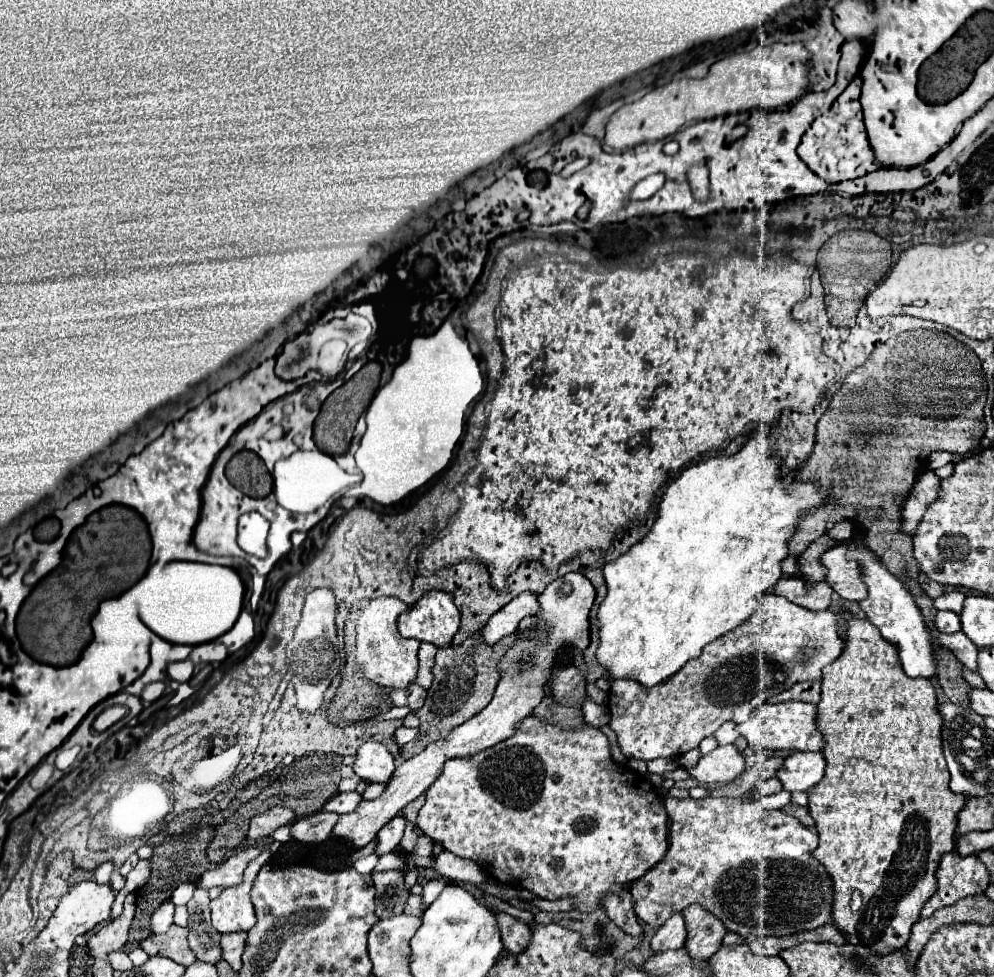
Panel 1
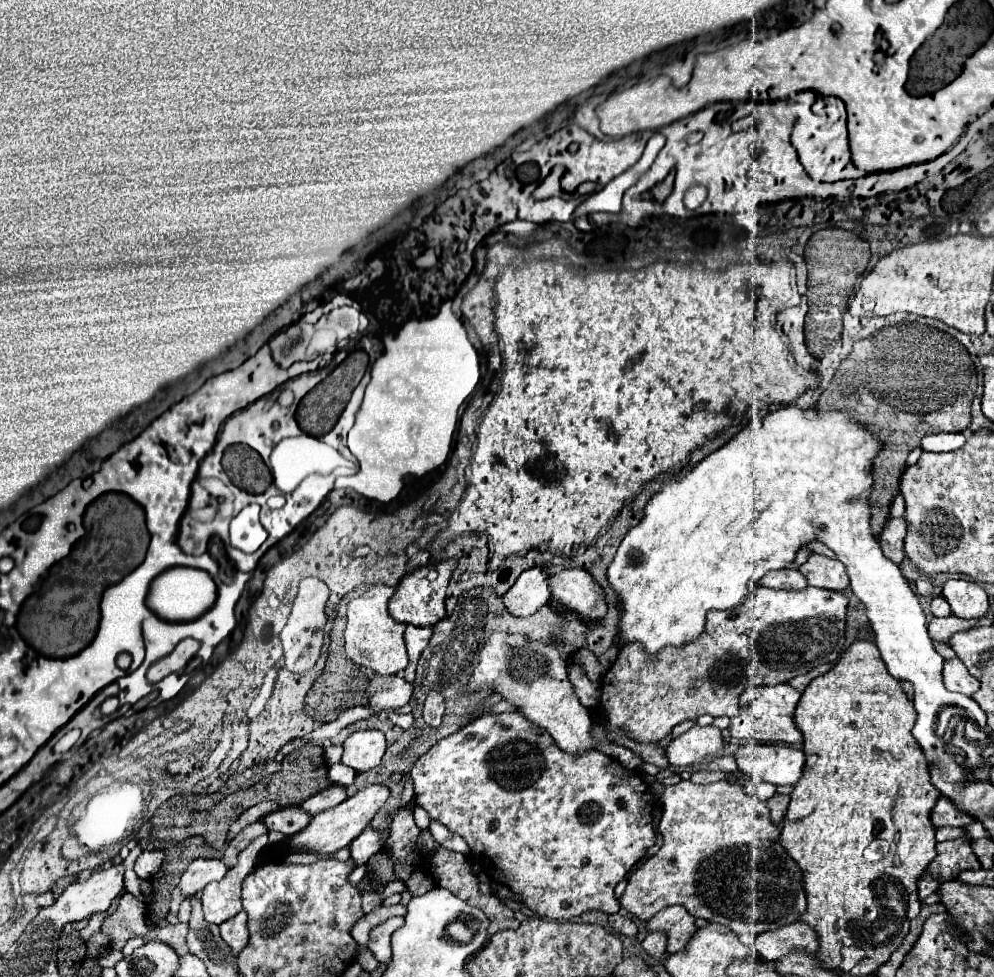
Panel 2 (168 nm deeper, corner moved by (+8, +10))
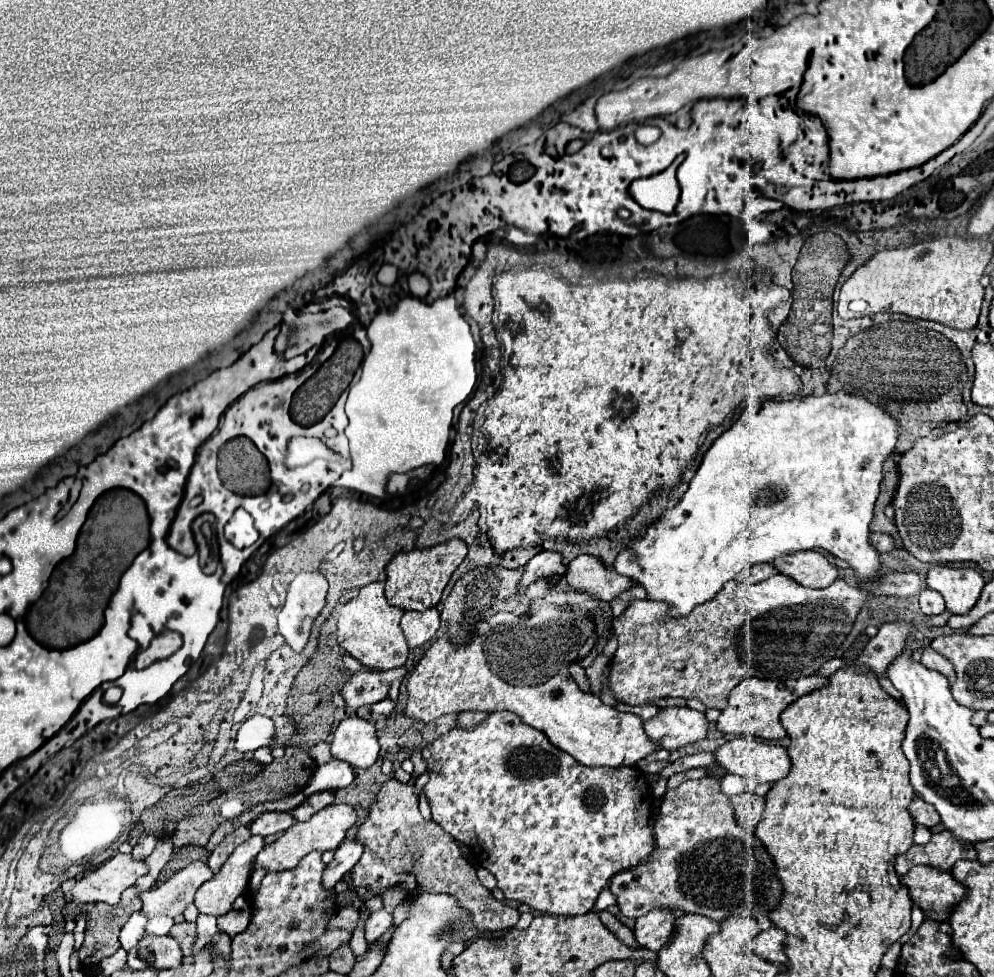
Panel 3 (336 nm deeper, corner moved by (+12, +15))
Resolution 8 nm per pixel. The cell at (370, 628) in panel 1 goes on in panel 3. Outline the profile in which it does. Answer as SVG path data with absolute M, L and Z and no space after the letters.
M372 582L360 588L358 596L348 600L340 608L338 616L338 644L354 656L362 666L372 670L400 668L408 656L408 644L400 630L400 618L404 610L394 608L384 598L384 582Z

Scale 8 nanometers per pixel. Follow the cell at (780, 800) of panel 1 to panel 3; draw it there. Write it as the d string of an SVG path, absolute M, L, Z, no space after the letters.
M726 774L722 778L722 792L726 796L734 796L734 794L742 794L742 792L754 792L756 788L758 788L758 782L754 782L750 778L732 776L732 774Z

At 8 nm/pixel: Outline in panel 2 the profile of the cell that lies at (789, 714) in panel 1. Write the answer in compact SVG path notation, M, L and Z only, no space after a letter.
M788 683L746 689L740 697L740 713L730 719L730 735L736 739L752 739L760 743L802 743L802 733L794 725L794 709L798 699L800 691Z

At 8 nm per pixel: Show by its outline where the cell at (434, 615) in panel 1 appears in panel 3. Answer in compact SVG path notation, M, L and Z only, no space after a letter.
M448 540L444 544L426 548L426 550L412 550L412 552L400 552L394 556L394 560L386 566L386 600L390 606L402 608L402 610L418 610L424 612L428 608L434 608L440 598L442 590L446 588L452 572L460 566L464 560L468 548L462 540Z

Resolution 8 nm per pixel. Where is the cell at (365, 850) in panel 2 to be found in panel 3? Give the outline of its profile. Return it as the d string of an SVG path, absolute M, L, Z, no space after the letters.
M344 840L334 850L334 860L326 866L326 872L322 876L326 888L334 888L334 884L356 866L362 852L364 852L364 846L358 840Z

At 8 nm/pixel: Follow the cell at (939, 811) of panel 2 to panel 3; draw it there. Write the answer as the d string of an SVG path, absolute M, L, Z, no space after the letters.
M916 796L916 800L910 804L910 814L912 814L912 818L914 818L916 824L928 826L928 828L940 824L940 816L938 816L936 808L934 808L932 804L924 802L924 800L918 798L918 796Z

